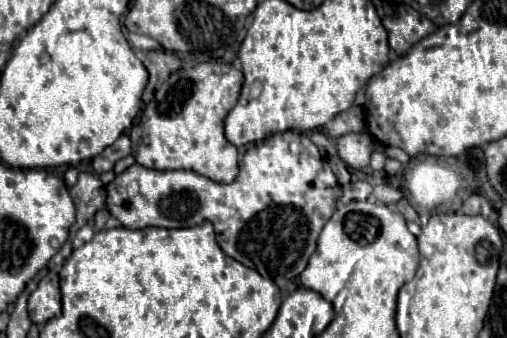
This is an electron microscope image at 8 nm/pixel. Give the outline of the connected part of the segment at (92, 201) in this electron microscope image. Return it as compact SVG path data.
M80 174L78 182L70 188L70 194L76 204L76 224L70 232L78 232L86 222L106 204L106 186L94 174Z

